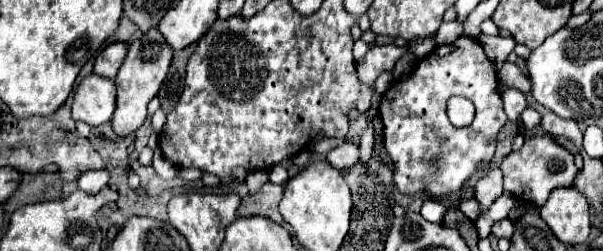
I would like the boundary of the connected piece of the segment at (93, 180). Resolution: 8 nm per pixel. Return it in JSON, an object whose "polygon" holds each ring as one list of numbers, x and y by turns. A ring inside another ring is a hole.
{"polygon":[[86,171,78,179,78,189,84,193,98,193,102,187,108,183,108,173,106,171]]}

